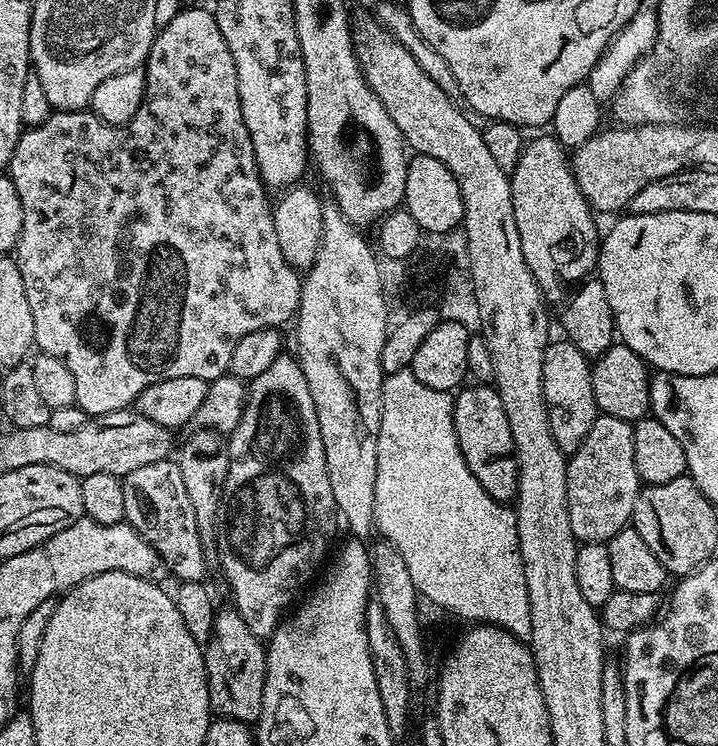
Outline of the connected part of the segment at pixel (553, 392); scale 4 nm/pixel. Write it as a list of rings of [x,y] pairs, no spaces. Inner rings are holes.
[[[567,338],[553,339],[544,352],[542,362],[542,386],[550,418],[550,430],[554,434],[554,442],[566,454],[571,454],[582,446],[586,434],[590,434],[590,426],[594,426],[598,415],[594,386],[592,385],[592,364],[589,357],[578,350]]]

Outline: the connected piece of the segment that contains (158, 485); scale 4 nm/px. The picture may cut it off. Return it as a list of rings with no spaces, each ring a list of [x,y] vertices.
[[[169,458],[166,460],[159,460],[158,462],[150,462],[150,466],[138,466],[138,470],[130,470],[130,474],[126,474],[122,478],[122,498],[126,498],[126,514],[124,515],[125,521],[131,524],[132,529],[137,532],[142,539],[147,542],[150,546],[154,546],[154,550],[160,556],[161,565],[165,569],[169,568],[174,575],[177,576],[177,581],[183,582],[185,580],[198,580],[203,581],[204,570],[206,568],[206,557],[202,550],[202,544],[198,538],[198,526],[194,522],[194,506],[190,506],[190,497],[186,494],[186,486],[182,483],[182,470],[180,469],[179,463],[175,459]]]

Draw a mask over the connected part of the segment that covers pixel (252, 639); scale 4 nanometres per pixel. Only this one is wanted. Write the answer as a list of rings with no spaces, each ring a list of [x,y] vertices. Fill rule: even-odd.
[[[221,607],[214,618],[214,630],[203,645],[208,693],[217,717],[245,722],[259,721],[262,698],[266,695],[266,648],[261,637],[250,634],[235,607]]]

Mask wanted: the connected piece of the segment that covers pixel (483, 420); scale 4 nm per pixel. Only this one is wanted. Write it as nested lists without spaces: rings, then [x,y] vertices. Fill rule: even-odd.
[[[484,382],[471,386],[461,387],[454,396],[452,413],[458,446],[466,458],[466,466],[470,466],[470,474],[482,482],[482,490],[499,504],[508,504],[515,501],[520,481],[510,422],[506,422],[506,410],[502,410],[502,398],[498,398],[495,387]]]

